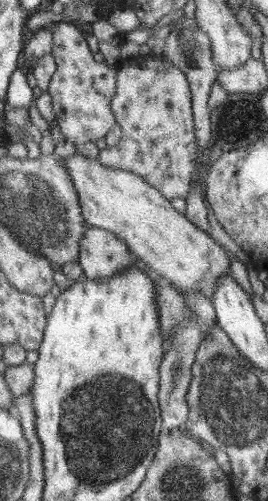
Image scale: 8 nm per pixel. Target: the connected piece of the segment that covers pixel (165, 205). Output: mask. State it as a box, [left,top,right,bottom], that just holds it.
[61,152,231,302]

